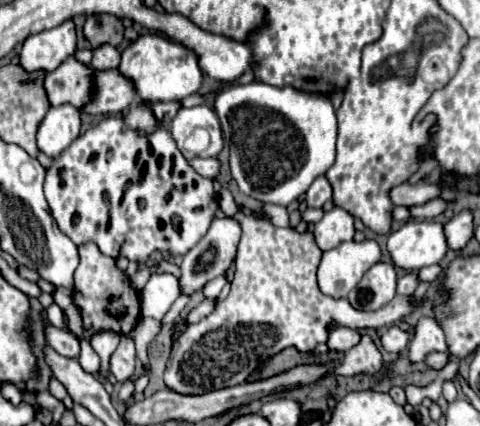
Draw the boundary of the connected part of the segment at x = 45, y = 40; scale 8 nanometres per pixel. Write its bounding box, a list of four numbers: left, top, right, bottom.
[20,21,76,71]

